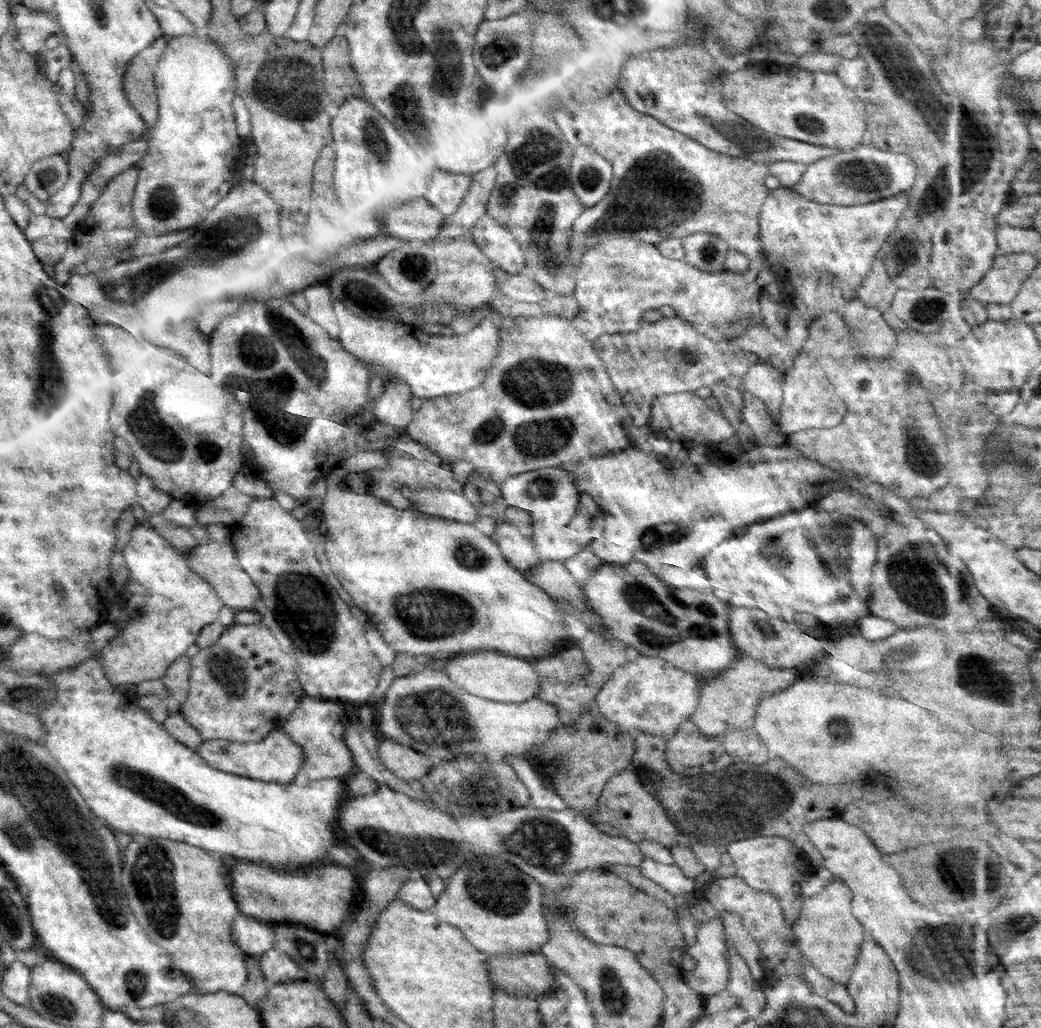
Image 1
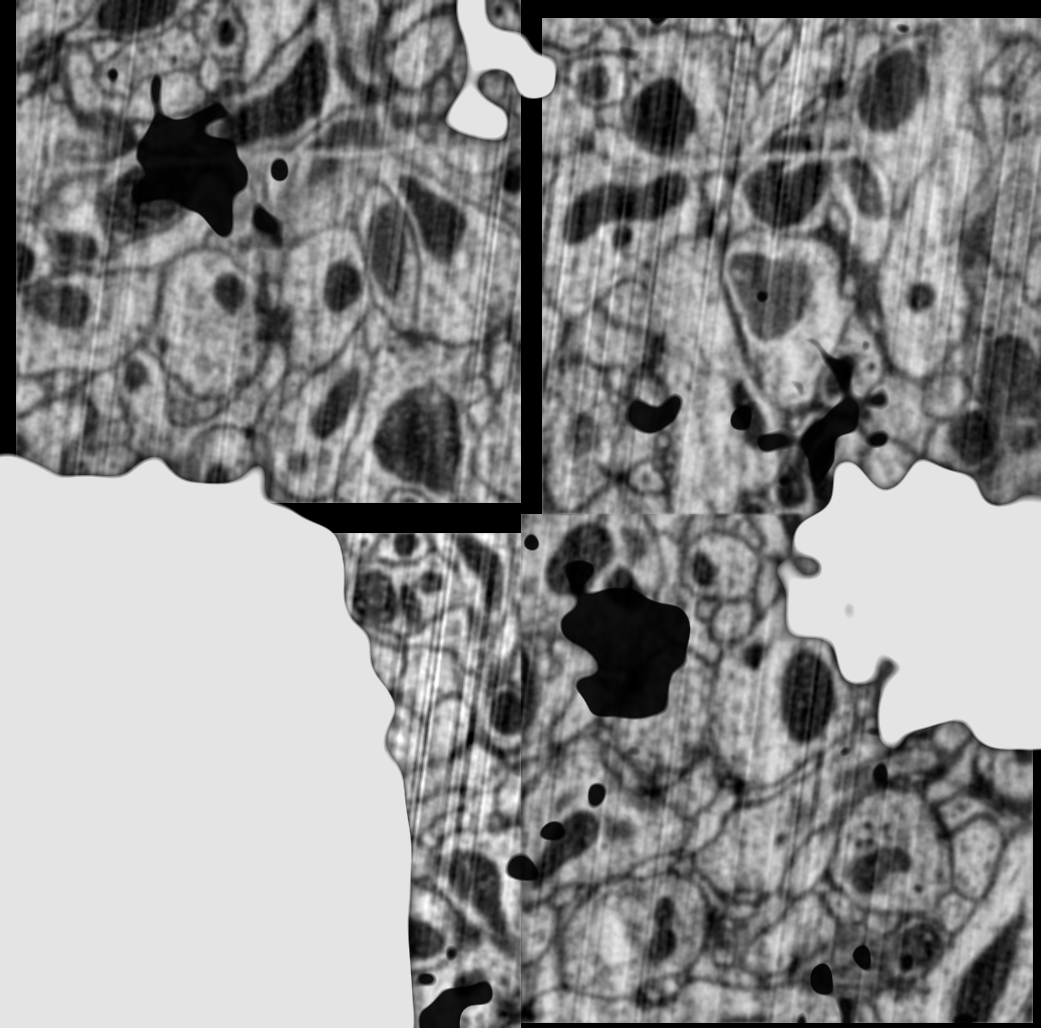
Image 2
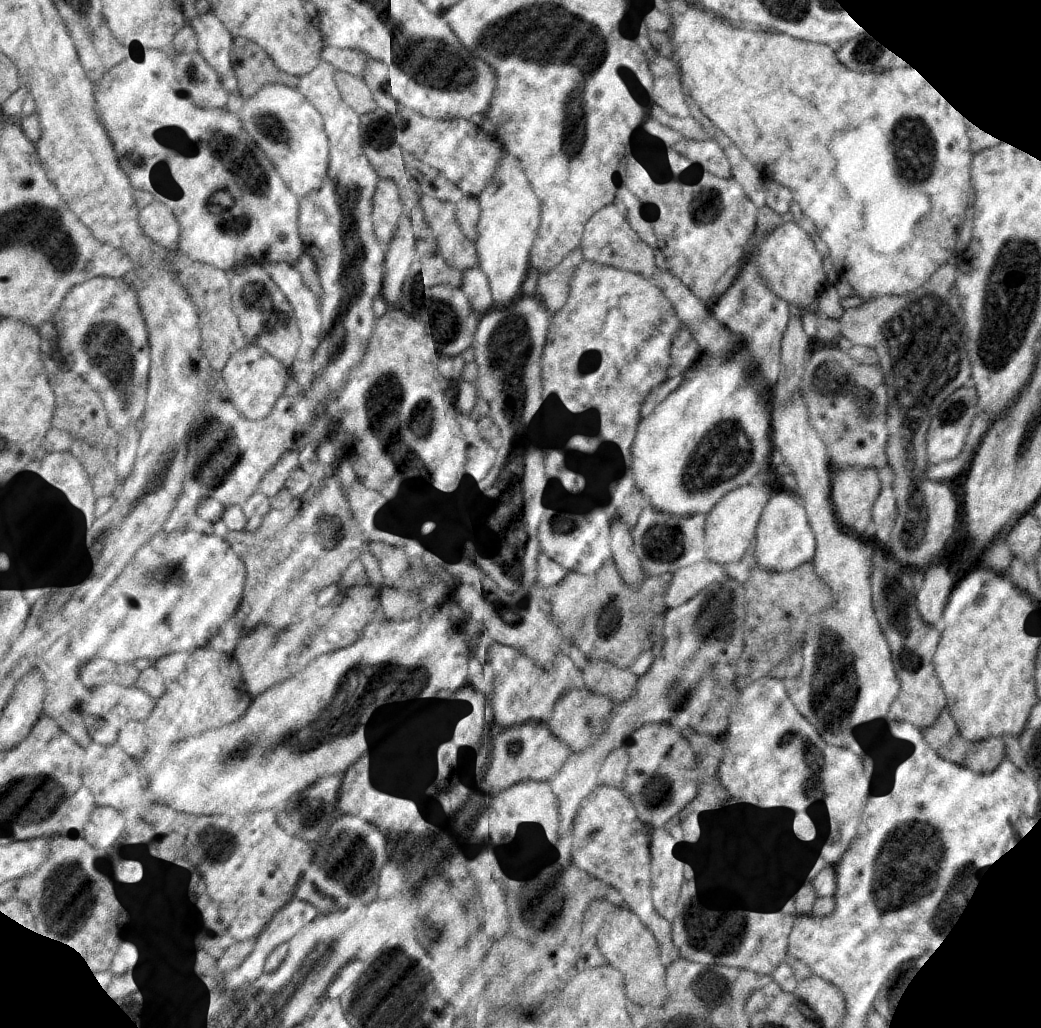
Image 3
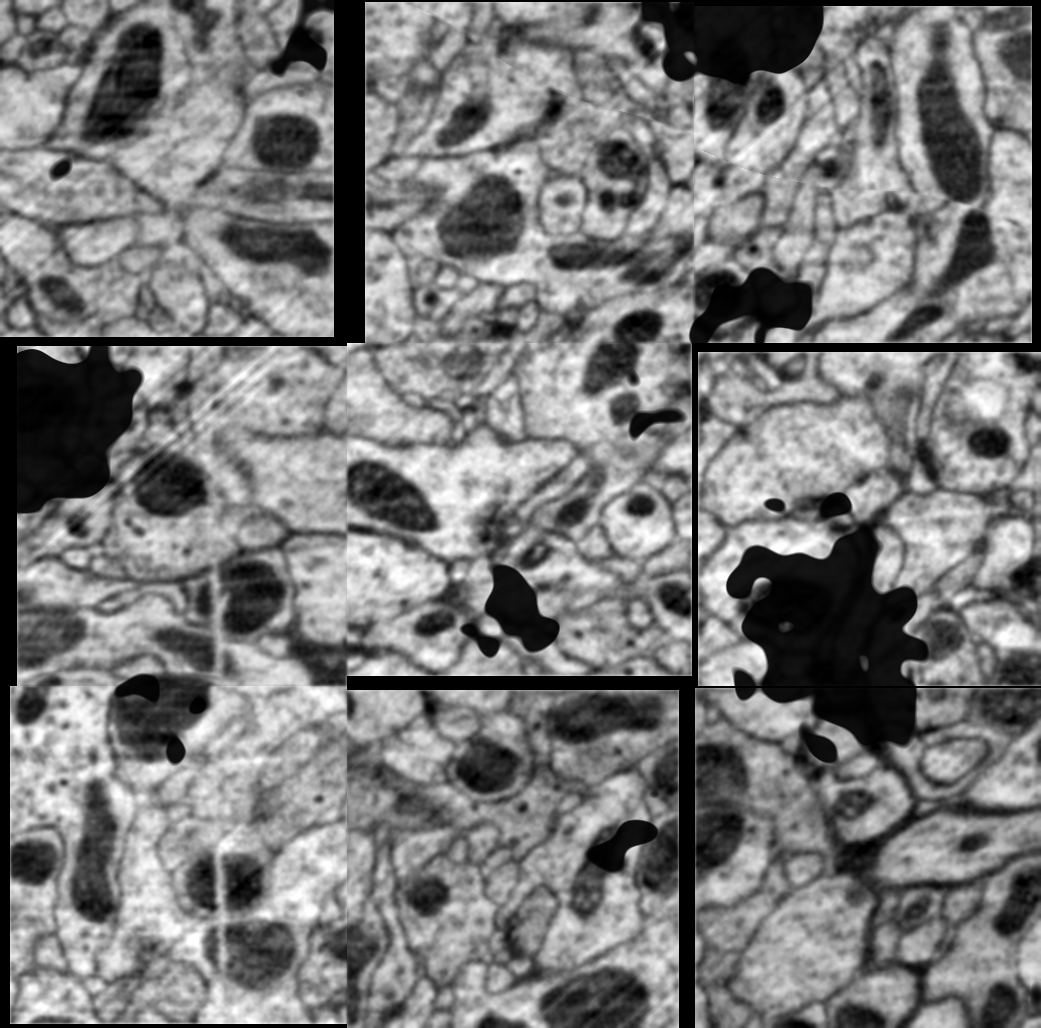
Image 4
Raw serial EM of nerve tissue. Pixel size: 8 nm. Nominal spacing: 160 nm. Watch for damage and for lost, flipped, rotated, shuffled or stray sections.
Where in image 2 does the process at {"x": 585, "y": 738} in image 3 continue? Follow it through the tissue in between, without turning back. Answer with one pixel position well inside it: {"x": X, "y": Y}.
{"x": 896, "y": 404}

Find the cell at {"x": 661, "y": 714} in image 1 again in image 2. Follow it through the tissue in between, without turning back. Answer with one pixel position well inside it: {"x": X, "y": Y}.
{"x": 892, "y": 474}

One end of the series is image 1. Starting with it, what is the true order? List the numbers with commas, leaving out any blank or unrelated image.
1, 2, 4, 3

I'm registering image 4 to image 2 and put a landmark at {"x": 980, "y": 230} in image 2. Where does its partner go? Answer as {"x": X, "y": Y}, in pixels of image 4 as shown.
{"x": 301, "y": 782}

